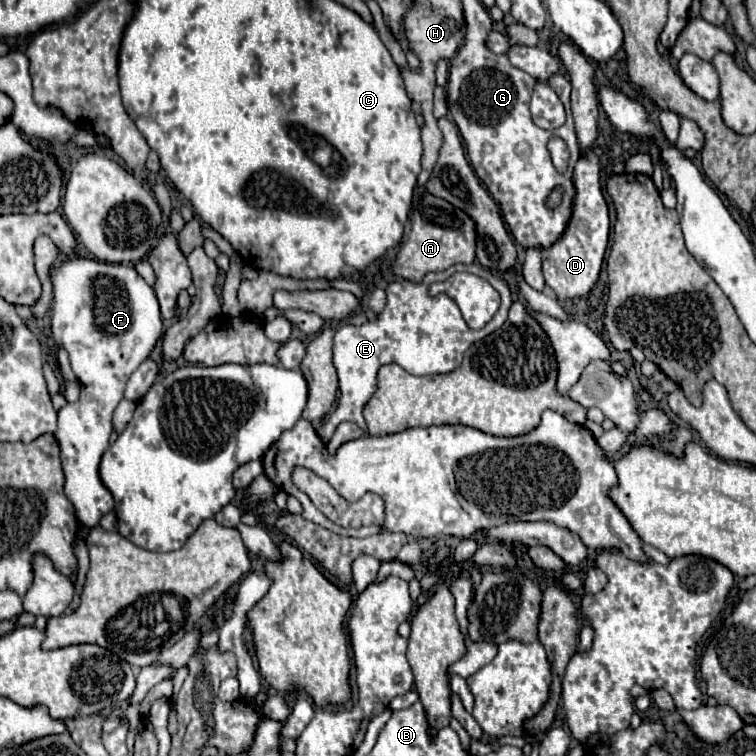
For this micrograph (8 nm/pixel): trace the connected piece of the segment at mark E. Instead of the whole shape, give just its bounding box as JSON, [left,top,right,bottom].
[318,264,512,444]

